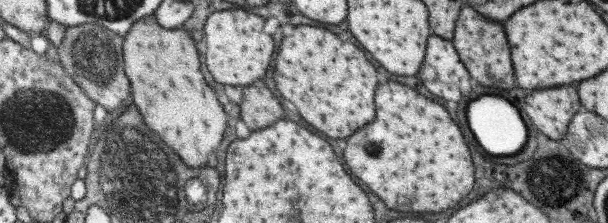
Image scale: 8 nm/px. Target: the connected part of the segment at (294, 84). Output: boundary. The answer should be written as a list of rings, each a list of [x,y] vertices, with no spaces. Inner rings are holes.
[[[297,26],[291,36],[281,40],[275,54],[273,80],[277,92],[295,106],[297,114],[329,138],[347,138],[373,120],[375,68],[359,48],[323,28]]]

